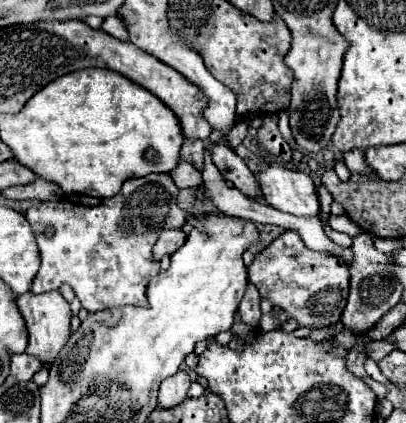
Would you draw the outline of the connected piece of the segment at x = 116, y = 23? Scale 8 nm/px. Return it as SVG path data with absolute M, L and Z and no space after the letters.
M111 16L111 18L105 18L103 20L101 29L105 30L107 34L115 36L117 40L129 40L129 32L127 32L127 28L125 28L123 20L121 20L121 18L117 18L117 16Z

